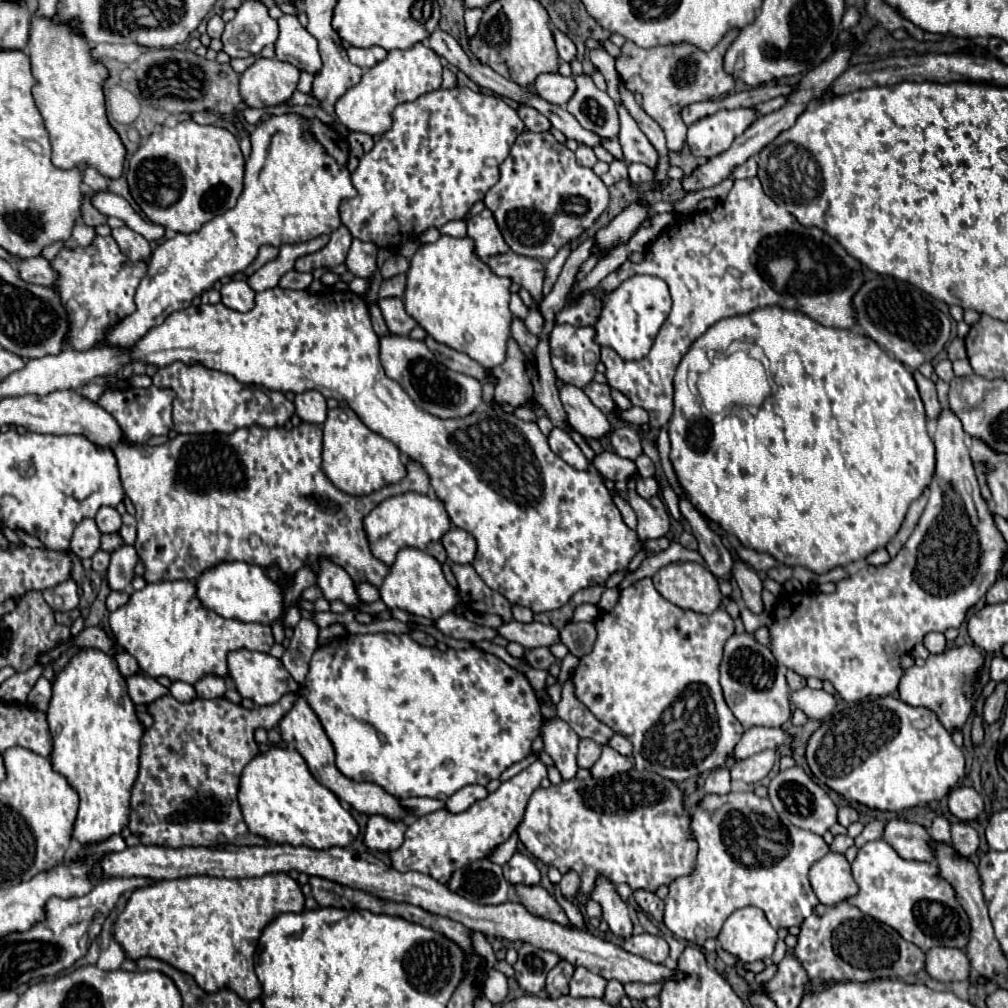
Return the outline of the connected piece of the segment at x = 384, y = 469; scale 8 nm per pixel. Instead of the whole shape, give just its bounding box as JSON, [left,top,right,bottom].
[323,407,405,495]

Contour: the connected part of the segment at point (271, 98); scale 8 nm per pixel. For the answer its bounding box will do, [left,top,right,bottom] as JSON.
[241,57,299,107]

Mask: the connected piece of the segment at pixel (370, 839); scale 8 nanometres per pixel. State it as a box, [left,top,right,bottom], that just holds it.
[365,815,407,851]

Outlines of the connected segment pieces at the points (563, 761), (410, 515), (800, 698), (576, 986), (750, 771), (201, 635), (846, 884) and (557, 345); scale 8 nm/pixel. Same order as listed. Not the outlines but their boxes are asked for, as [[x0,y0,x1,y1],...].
[[539,717,577,779],[363,493,451,565],[789,687,837,721],[571,967,607,997],[731,749,775,783],[109,581,273,685],[809,851,859,905],[551,325,601,385]]

